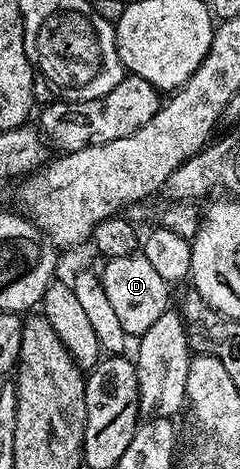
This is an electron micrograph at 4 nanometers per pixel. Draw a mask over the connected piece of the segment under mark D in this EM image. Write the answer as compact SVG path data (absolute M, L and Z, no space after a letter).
M128 252L108 257L101 269L101 279L110 306L118 317L118 322L129 336L138 336L149 332L168 313L167 290L169 284L153 269L153 264L145 260L141 252Z

